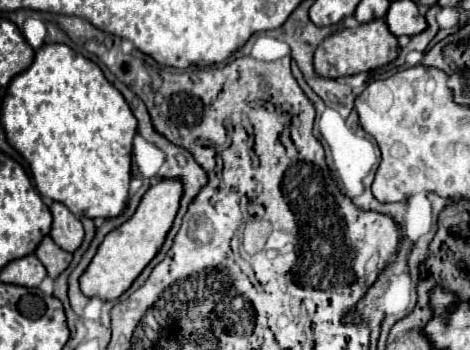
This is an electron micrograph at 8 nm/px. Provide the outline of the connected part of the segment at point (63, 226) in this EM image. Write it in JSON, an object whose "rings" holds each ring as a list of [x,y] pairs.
{"rings":[[[54,203],[50,207],[50,211],[52,211],[52,217],[54,217],[50,237],[64,251],[74,253],[84,241],[84,227],[82,227],[80,219],[76,215],[72,215],[70,209],[66,209],[62,203]]]}

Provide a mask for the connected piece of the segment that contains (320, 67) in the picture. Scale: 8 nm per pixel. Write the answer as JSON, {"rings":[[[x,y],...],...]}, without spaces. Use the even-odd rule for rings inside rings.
{"rings":[[[376,19],[370,23],[364,23],[356,29],[344,29],[330,37],[326,37],[314,51],[314,69],[318,75],[328,79],[348,77],[362,71],[372,71],[376,67],[384,67],[392,63],[398,57],[400,45],[398,39],[390,33],[384,19]]]}

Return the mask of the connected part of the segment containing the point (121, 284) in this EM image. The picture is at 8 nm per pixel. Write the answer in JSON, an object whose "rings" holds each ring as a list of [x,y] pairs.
{"rings":[[[162,179],[152,185],[142,197],[134,217],[120,225],[116,231],[108,233],[102,245],[98,247],[96,257],[88,265],[86,273],[80,277],[80,289],[86,297],[100,297],[106,301],[118,299],[122,293],[130,289],[130,285],[138,279],[144,267],[158,255],[162,249],[168,231],[176,219],[180,209],[180,199],[184,195],[184,185],[180,179]]]}

